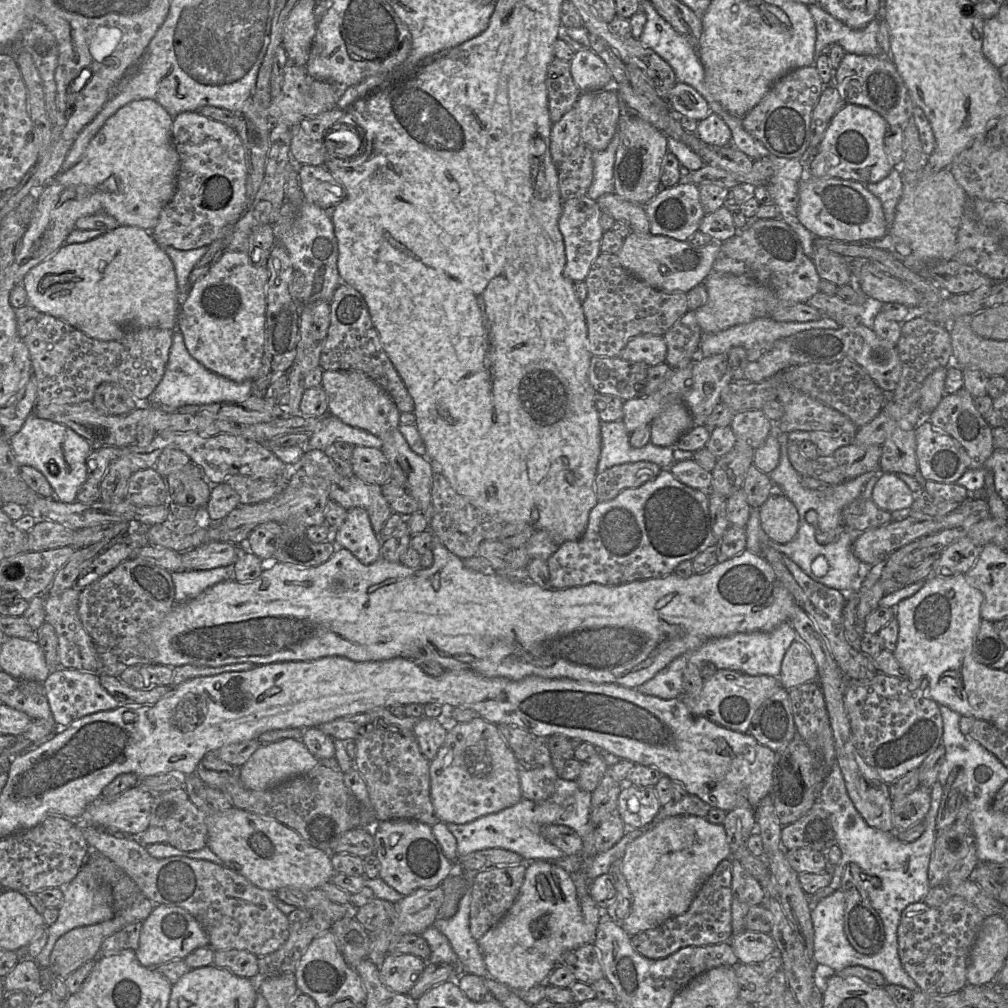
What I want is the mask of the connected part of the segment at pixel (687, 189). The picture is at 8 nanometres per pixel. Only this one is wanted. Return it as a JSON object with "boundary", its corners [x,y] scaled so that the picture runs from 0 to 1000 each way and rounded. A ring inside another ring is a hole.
{"boundary":[[[673,182],[669,186],[656,186],[650,195],[640,203],[645,231],[659,233],[674,239],[683,239],[693,228],[699,210],[694,200],[693,187],[688,182]]]}

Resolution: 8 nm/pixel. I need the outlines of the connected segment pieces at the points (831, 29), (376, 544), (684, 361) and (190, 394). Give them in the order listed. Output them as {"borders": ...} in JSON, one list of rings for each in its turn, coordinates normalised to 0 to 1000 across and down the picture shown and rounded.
{"borders":[[[[813,4],[801,5],[810,26],[810,58],[821,45],[832,44],[840,53],[857,56],[878,55],[870,42],[872,22],[878,16],[868,18],[855,29],[846,29],[827,18]]],[[[360,504],[345,505],[341,519],[329,526],[328,533],[335,544],[344,545],[361,561],[369,560],[378,553],[378,537]]],[[[683,309],[658,333],[662,342],[661,360],[667,365],[687,361],[692,354],[695,333],[689,309]]],[[[177,324],[174,325],[163,372],[150,391],[150,399],[154,404],[157,402],[180,404],[242,398],[250,392],[251,377],[233,379],[207,368],[188,352],[183,340],[182,331]]]]}

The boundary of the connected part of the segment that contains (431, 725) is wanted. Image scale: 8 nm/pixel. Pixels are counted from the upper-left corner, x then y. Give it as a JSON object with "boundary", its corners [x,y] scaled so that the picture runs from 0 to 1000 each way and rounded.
{"boundary":[[[420,710],[415,713],[409,725],[418,747],[426,755],[430,754],[439,739],[444,727],[445,715]]]}

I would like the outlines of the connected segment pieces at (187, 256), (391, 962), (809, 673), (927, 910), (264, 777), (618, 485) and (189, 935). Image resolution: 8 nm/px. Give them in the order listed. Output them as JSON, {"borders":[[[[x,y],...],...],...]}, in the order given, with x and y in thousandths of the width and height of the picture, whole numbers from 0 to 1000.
{"borders":[[[[160,244],[168,254],[173,264],[179,299],[187,293],[188,288],[188,274],[195,261],[204,252],[207,244],[201,244],[190,248],[176,248],[169,244]]],[[[384,946],[375,958],[376,967],[379,975],[388,983],[405,986],[423,956],[411,947]]],[[[793,633],[789,634],[776,654],[773,670],[775,681],[784,685],[787,682],[810,675],[811,671],[812,663],[801,640]]],[[[943,889],[932,900],[922,900],[914,894],[896,903],[891,920],[891,946],[897,962],[912,981],[922,986],[941,987],[960,976],[962,944],[977,910],[951,889]]],[[[281,733],[273,737],[260,738],[238,761],[237,773],[240,779],[247,784],[262,785],[287,772],[302,768],[317,758],[300,735]]],[[[633,457],[610,461],[593,469],[590,474],[593,498],[607,496],[619,485],[635,483],[650,475],[656,466],[648,458]]],[[[157,897],[141,916],[134,946],[139,956],[155,960],[171,952],[183,951],[193,941],[202,938],[207,938],[206,928],[187,904],[176,899]]]]}

